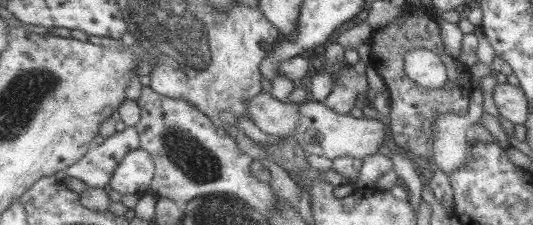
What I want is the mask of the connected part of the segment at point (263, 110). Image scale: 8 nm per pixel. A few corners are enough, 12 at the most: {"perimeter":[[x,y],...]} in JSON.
{"perimeter":[[269,87],[250,101],[260,131],[296,137],[299,106]]}

